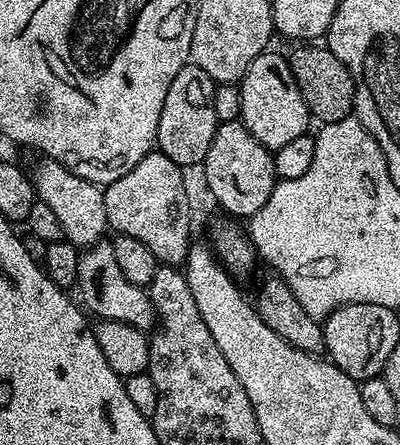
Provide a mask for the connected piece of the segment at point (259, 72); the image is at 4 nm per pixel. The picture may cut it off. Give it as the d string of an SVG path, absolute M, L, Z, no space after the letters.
M275 49L263 51L254 57L238 86L242 97L239 122L264 147L275 149L287 145L294 141L294 137L309 130L308 106L296 84L291 62L287 58L283 59Z

